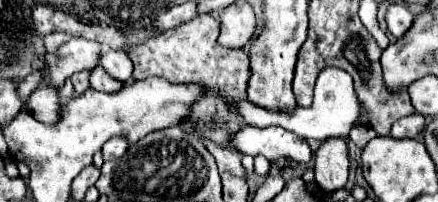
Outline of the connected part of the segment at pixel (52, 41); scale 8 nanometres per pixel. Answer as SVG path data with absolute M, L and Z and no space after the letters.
M56 32L56 34L50 34L50 36L44 36L44 42L46 42L46 50L50 54L54 54L54 50L58 50L58 46L62 46L64 42L68 42L70 36L64 34L64 32Z

